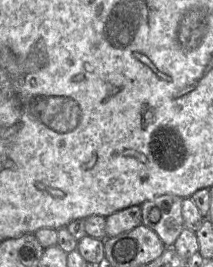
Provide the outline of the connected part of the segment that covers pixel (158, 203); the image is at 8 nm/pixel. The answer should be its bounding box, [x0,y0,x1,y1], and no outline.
[140,194,184,246]

